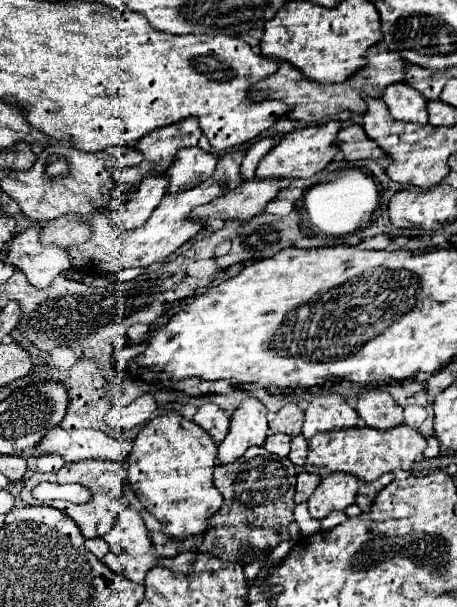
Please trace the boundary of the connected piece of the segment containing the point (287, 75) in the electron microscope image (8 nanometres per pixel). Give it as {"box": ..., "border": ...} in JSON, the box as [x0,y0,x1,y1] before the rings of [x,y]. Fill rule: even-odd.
{"box":[251,51,407,123],"border":[[[369,51],[367,53],[367,67],[363,67],[363,71],[357,71],[351,79],[343,81],[343,83],[317,83],[307,79],[297,67],[289,65],[287,61],[281,61],[279,71],[273,77],[267,77],[263,81],[259,81],[253,89],[251,89],[251,97],[253,99],[279,99],[287,105],[293,105],[295,109],[289,113],[291,119],[297,121],[305,121],[305,123],[315,123],[321,121],[329,115],[335,115],[339,111],[355,111],[359,115],[365,115],[367,111],[367,97],[383,97],[385,87],[389,87],[391,83],[403,83],[405,81],[405,71],[407,71],[407,63],[403,61],[403,57],[399,53],[391,53],[391,51]]]}

